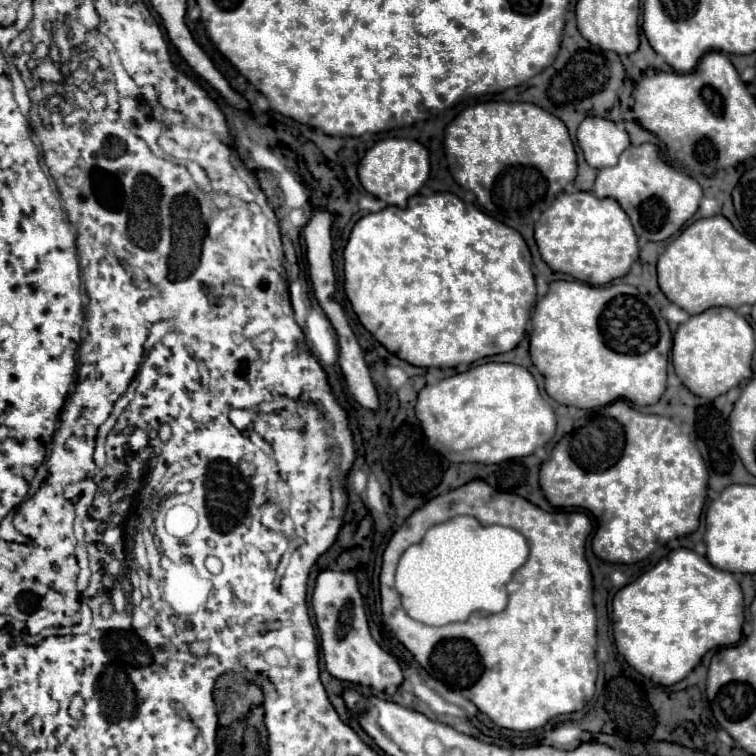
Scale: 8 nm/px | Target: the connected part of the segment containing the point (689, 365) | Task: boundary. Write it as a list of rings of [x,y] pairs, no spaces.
[[[709,308],[683,322],[673,336],[673,366],[681,382],[701,398],[717,398],[751,378],[755,336],[749,322],[731,308]]]

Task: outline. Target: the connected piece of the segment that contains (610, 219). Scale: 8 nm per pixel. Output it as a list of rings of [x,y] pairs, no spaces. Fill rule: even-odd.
[[[591,192],[559,194],[541,218],[543,220],[537,224],[537,246],[543,260],[553,270],[571,274],[585,284],[609,284],[611,280],[625,276],[639,258],[635,230],[617,200],[601,200]]]

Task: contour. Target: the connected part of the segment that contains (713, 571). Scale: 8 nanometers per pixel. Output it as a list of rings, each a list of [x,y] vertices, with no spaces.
[[[679,548],[669,552],[655,568],[621,588],[613,598],[613,636],[623,658],[645,678],[661,686],[681,682],[701,658],[717,646],[733,646],[741,640],[743,592],[731,572],[719,570],[705,556]]]

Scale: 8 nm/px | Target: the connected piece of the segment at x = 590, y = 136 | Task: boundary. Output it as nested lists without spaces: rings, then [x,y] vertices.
[[[585,118],[577,130],[577,142],[593,168],[615,166],[619,154],[629,146],[629,134],[605,118]]]

